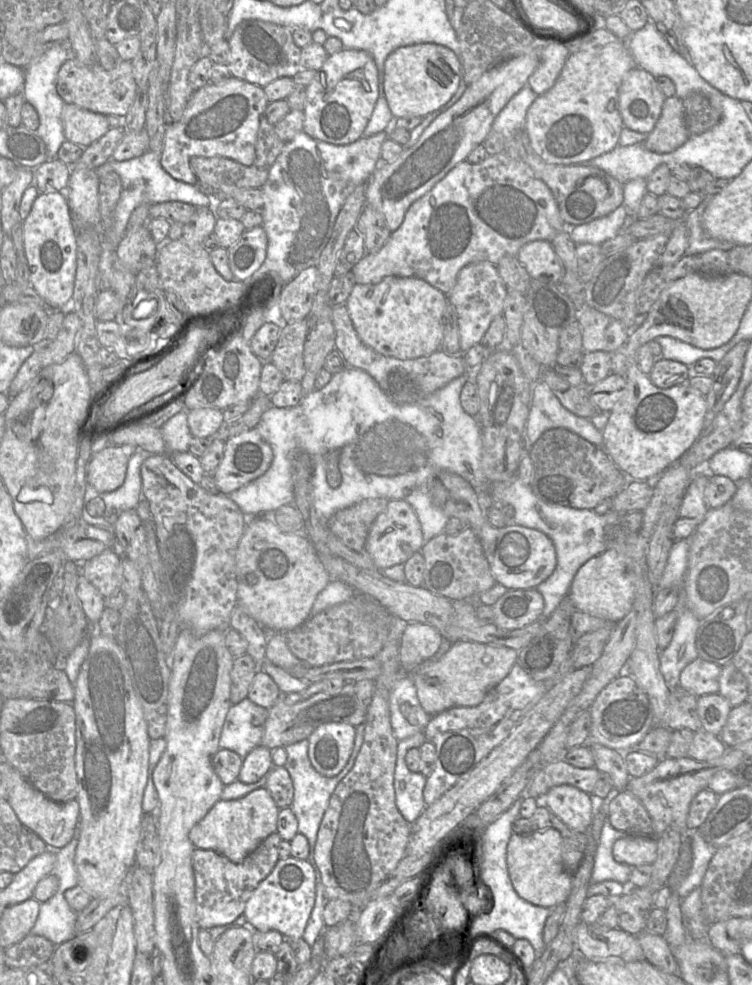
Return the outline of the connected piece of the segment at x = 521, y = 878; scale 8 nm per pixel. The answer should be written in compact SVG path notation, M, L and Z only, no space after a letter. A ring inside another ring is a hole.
M554 828L523 835L513 833L507 846L507 868L514 890L531 904L553 909L570 895L572 874L563 864L562 837Z

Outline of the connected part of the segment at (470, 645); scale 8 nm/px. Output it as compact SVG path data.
M460 640L452 643L451 648L438 661L429 659L412 670L404 671L414 681L424 710L431 716L435 716L452 707L472 707L481 704L489 691L509 674L517 659L518 651L513 648Z

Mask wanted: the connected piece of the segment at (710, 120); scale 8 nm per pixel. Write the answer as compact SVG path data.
M691 93L682 102L685 124L690 135L706 132L721 119L721 112L701 93Z

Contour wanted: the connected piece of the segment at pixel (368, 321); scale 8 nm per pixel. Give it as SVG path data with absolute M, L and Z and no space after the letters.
M387 276L375 284L355 284L345 302L353 327L363 344L384 356L400 360L428 356L441 349L442 317L448 295L415 277Z

